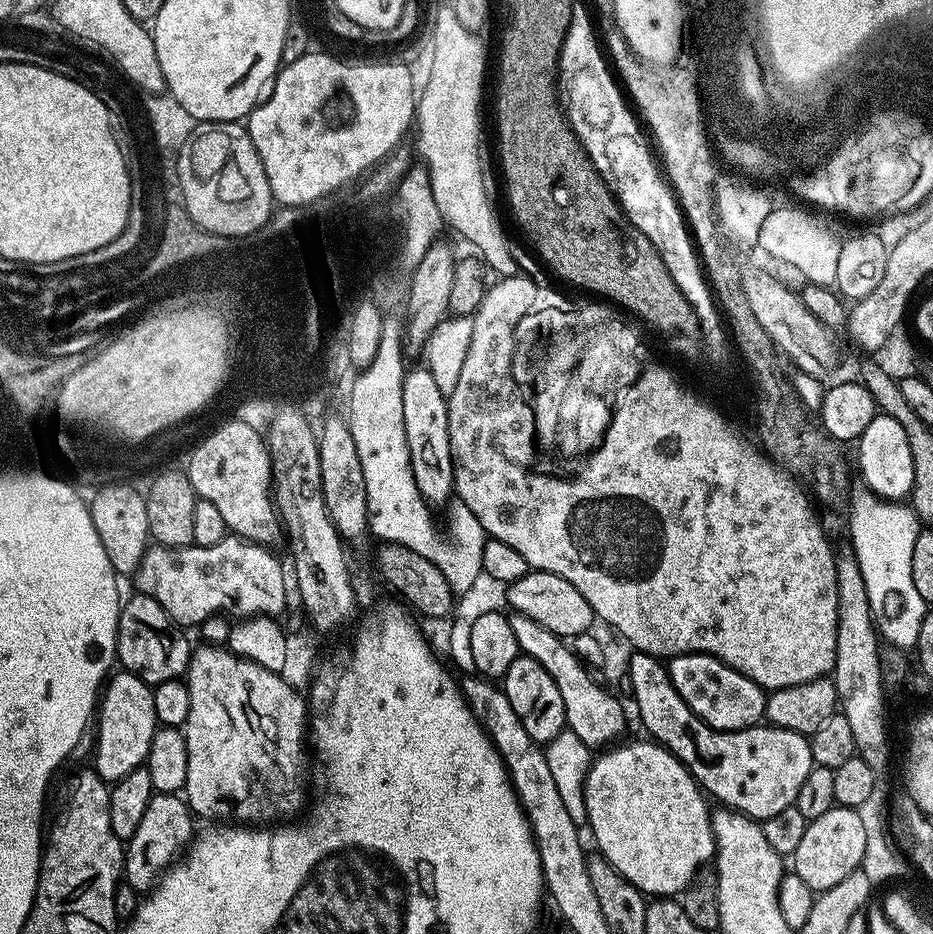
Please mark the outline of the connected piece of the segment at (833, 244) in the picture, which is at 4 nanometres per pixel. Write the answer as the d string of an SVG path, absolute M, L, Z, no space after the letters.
M773 207L766 222L762 222L758 244L770 255L800 268L801 274L816 284L831 285L836 279L841 241L836 240L835 234L822 221L815 220L810 213L800 208Z

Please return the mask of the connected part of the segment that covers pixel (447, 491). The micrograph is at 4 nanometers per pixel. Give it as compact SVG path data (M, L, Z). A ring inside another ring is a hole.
M426 366L409 367L404 374L402 386L402 418L406 426L406 446L410 450L410 466L414 470L414 482L429 505L444 504L454 496L454 470L450 450L450 430L448 429L448 398L438 388L431 370Z

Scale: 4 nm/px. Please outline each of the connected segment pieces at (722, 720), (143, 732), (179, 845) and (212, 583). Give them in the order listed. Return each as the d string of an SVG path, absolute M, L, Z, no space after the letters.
M691 652L688 656L671 657L666 667L674 682L674 690L678 690L686 706L712 728L737 732L743 728L755 728L765 719L765 689L730 665L723 664L717 656Z
M123 670L117 671L107 681L98 704L100 733L96 736L96 764L94 764L95 772L105 782L121 780L147 761L148 751L158 727L152 689L153 685L147 684L134 673Z
M153 795L146 814L142 816L142 822L138 824L138 830L126 844L124 876L129 889L140 894L147 893L177 863L181 853L193 843L192 820L193 813L179 795Z
M229 534L224 537L222 542L218 542L214 546L209 548L198 548L195 546L189 546L186 548L166 548L163 546L152 546L149 547L148 552L144 555L143 561L140 564L140 569L134 573L134 581L141 593L150 598L154 598L162 606L162 610L166 610L166 614L170 614L170 618L174 623L181 626L199 626L204 620L209 620L211 616L217 614L223 614L229 618L253 618L256 616L268 616L271 618L279 617L280 611L288 604L288 588L290 592L290 584L284 581L284 568L280 565L280 560L271 552L268 548L263 548L263 543L247 539L243 536L238 536L235 534Z

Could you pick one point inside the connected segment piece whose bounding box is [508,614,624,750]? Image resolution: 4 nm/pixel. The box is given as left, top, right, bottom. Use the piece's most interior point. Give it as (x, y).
(591, 712)

